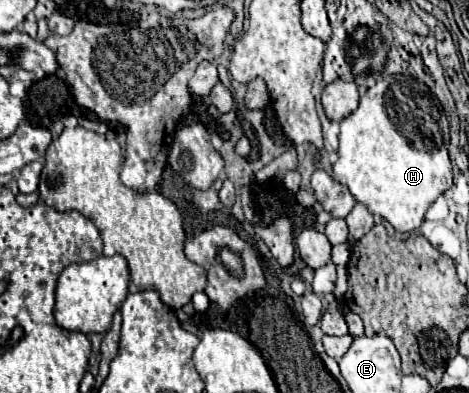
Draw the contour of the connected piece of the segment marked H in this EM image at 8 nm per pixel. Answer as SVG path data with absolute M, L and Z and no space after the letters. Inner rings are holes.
M405 74L385 76L361 96L359 108L341 120L339 158L333 164L333 178L345 184L371 214L383 216L397 232L413 232L421 226L427 208L453 184L447 128L449 122L441 102L423 82Z

